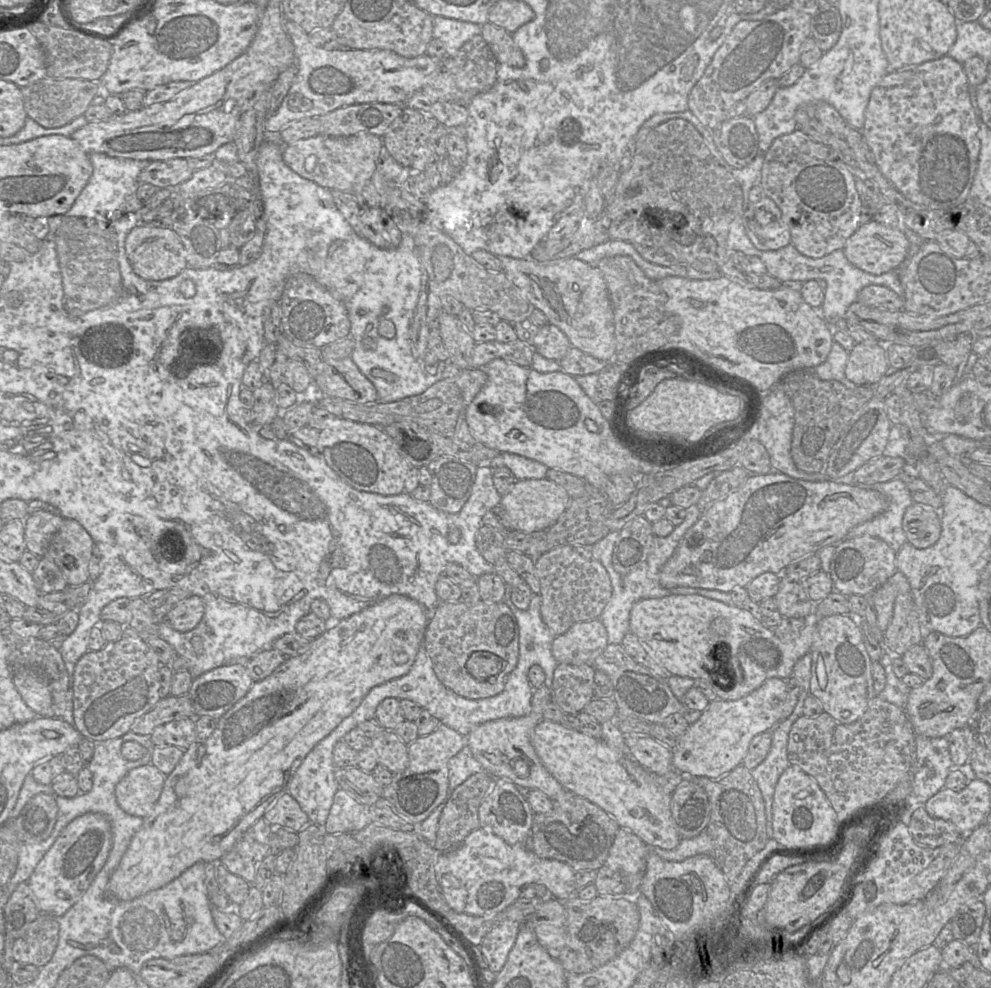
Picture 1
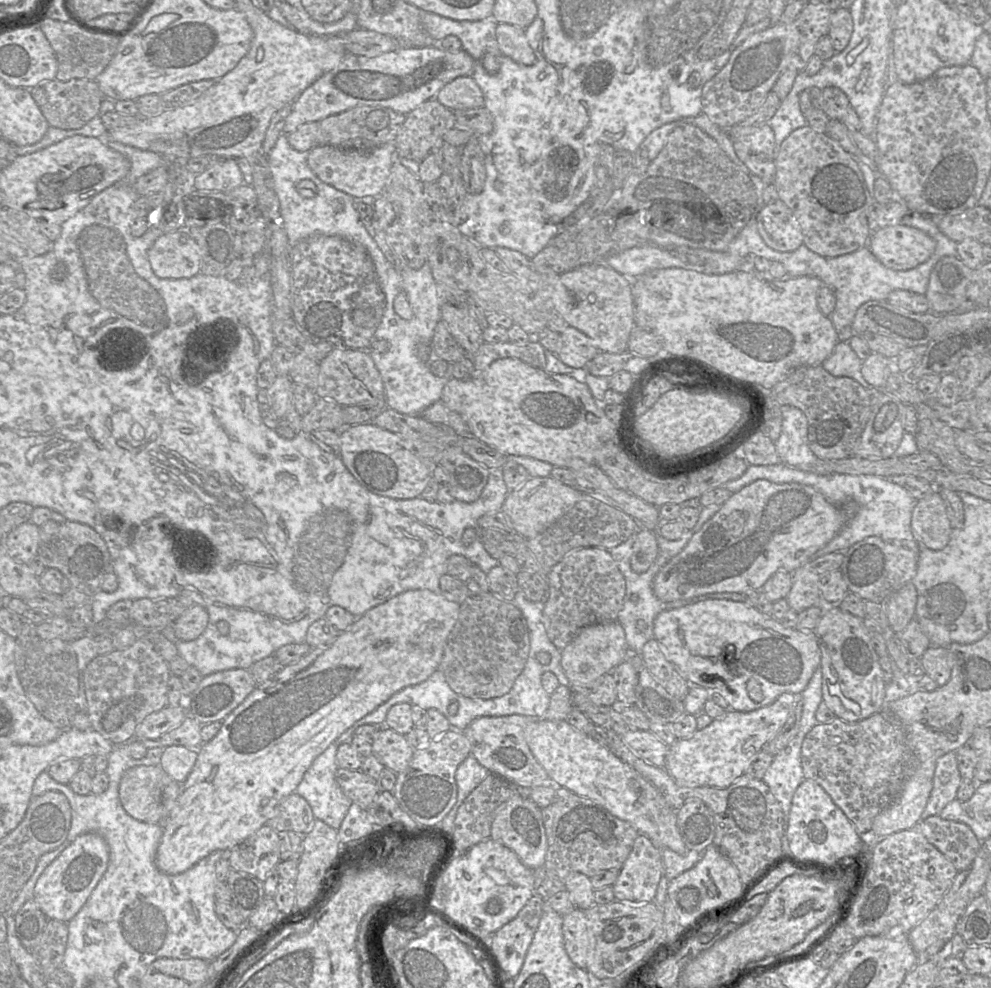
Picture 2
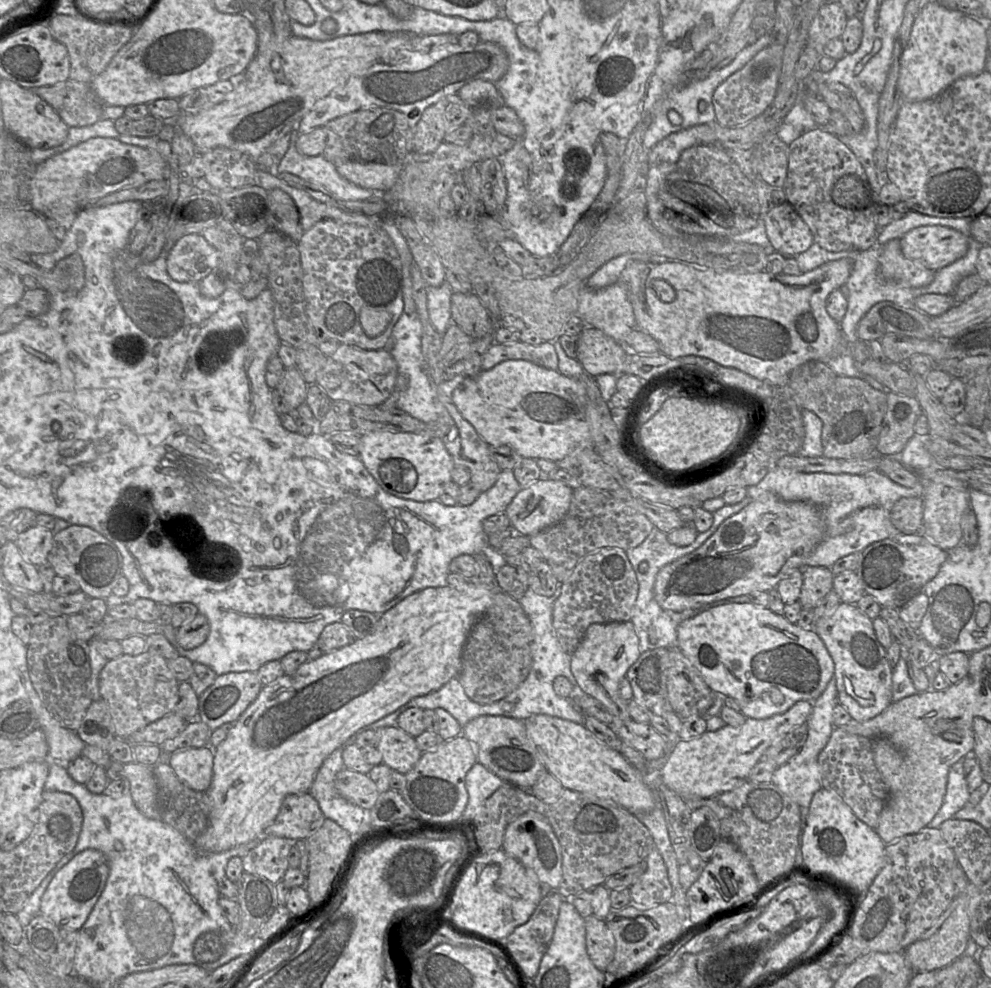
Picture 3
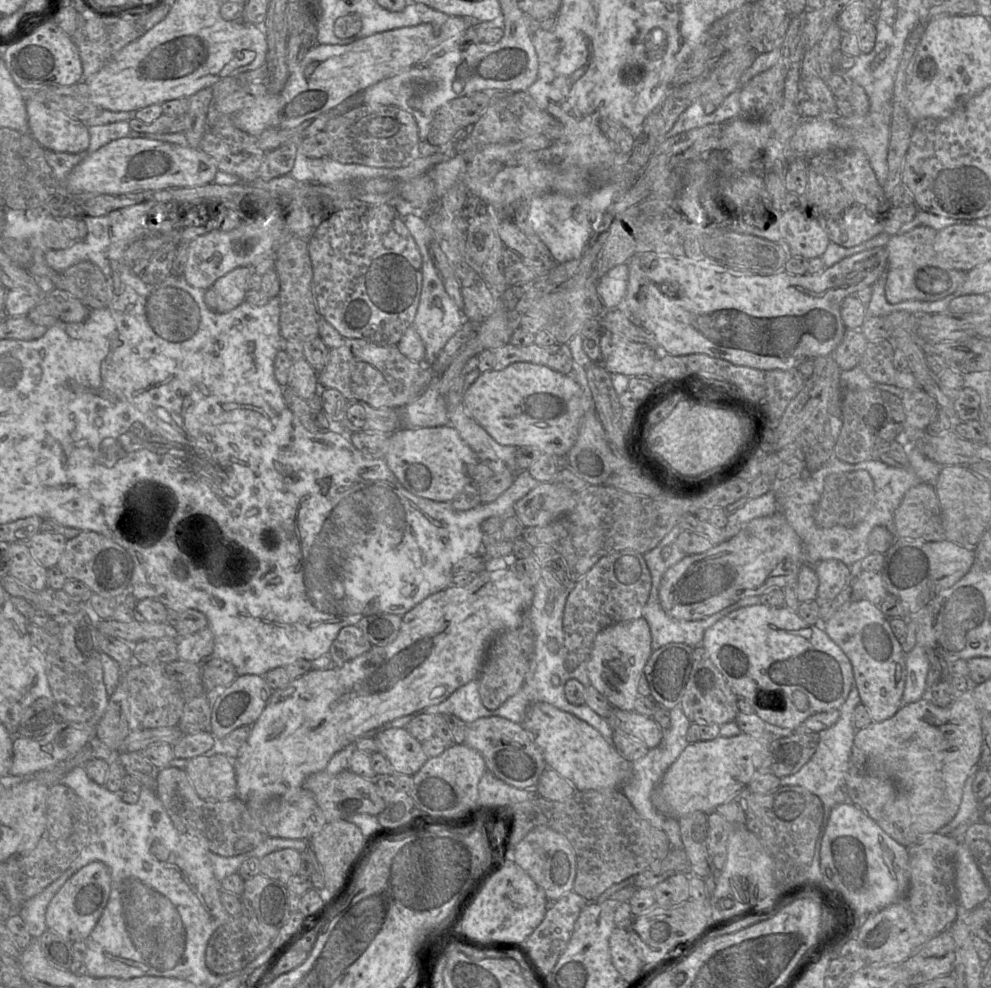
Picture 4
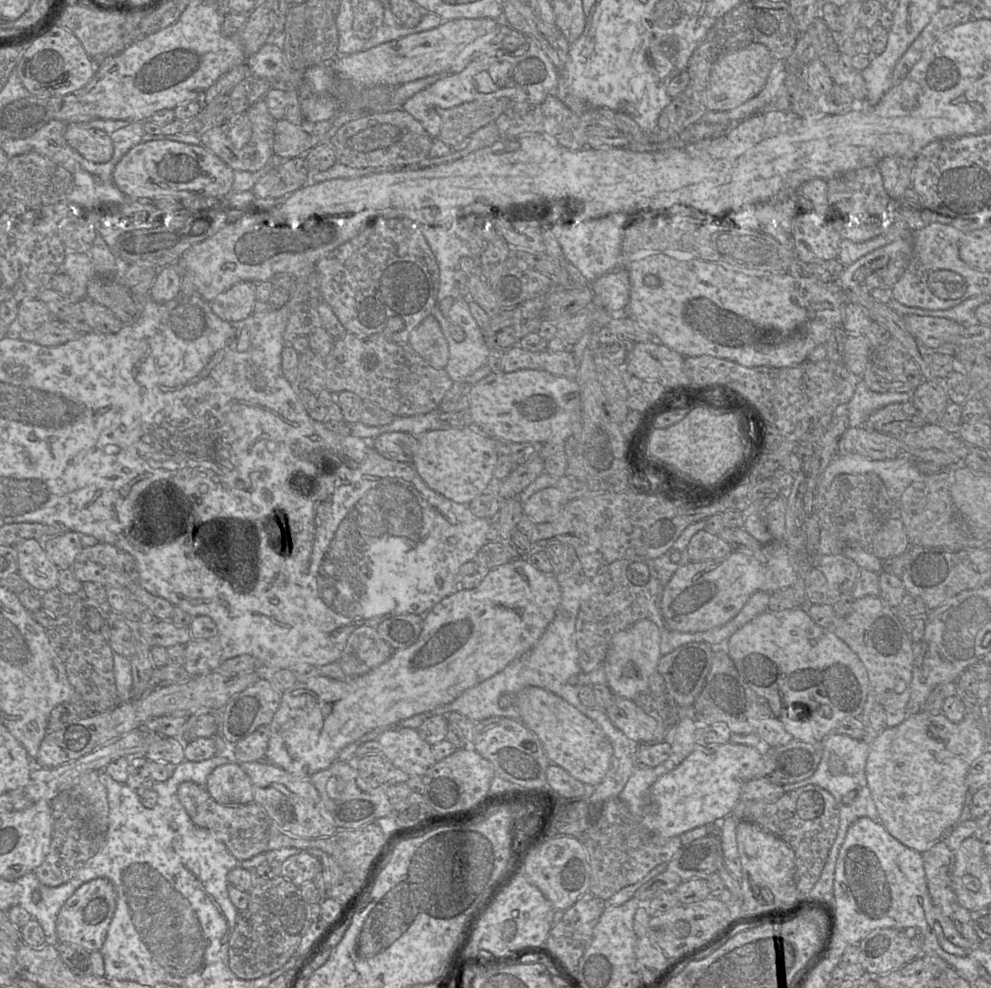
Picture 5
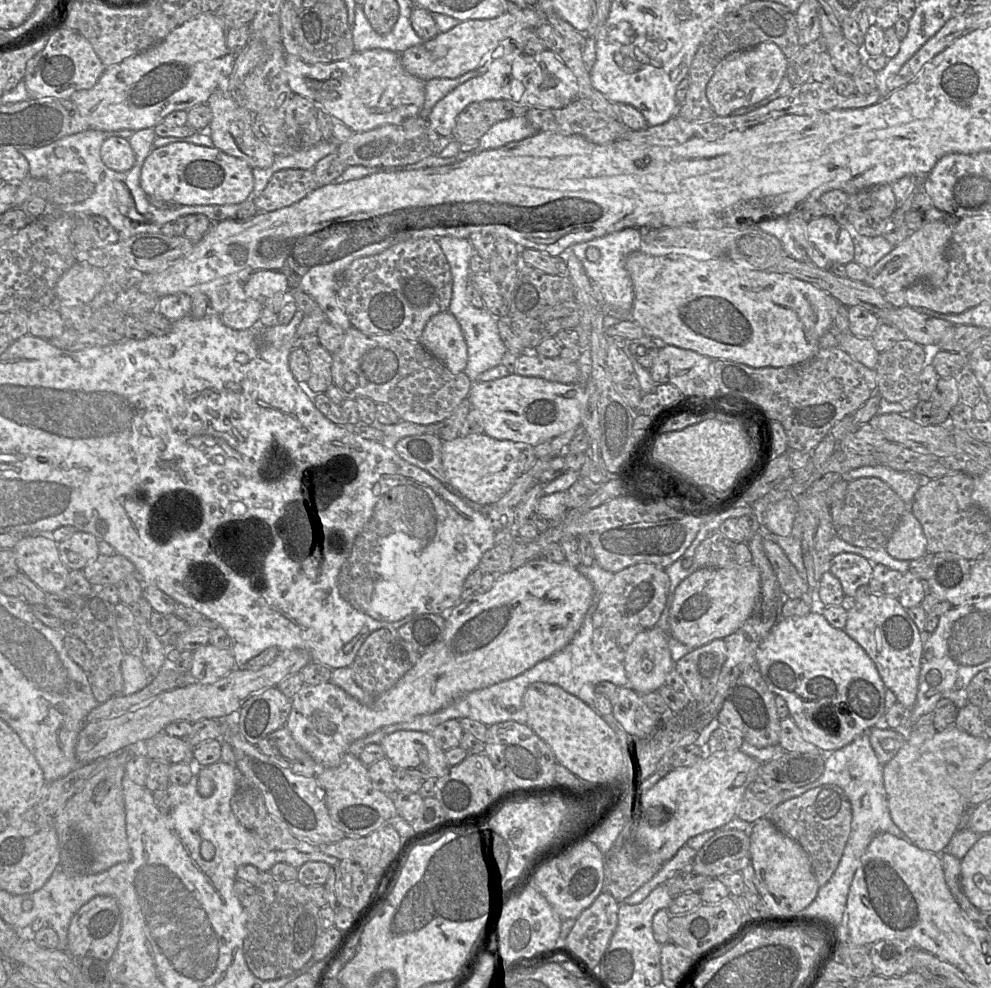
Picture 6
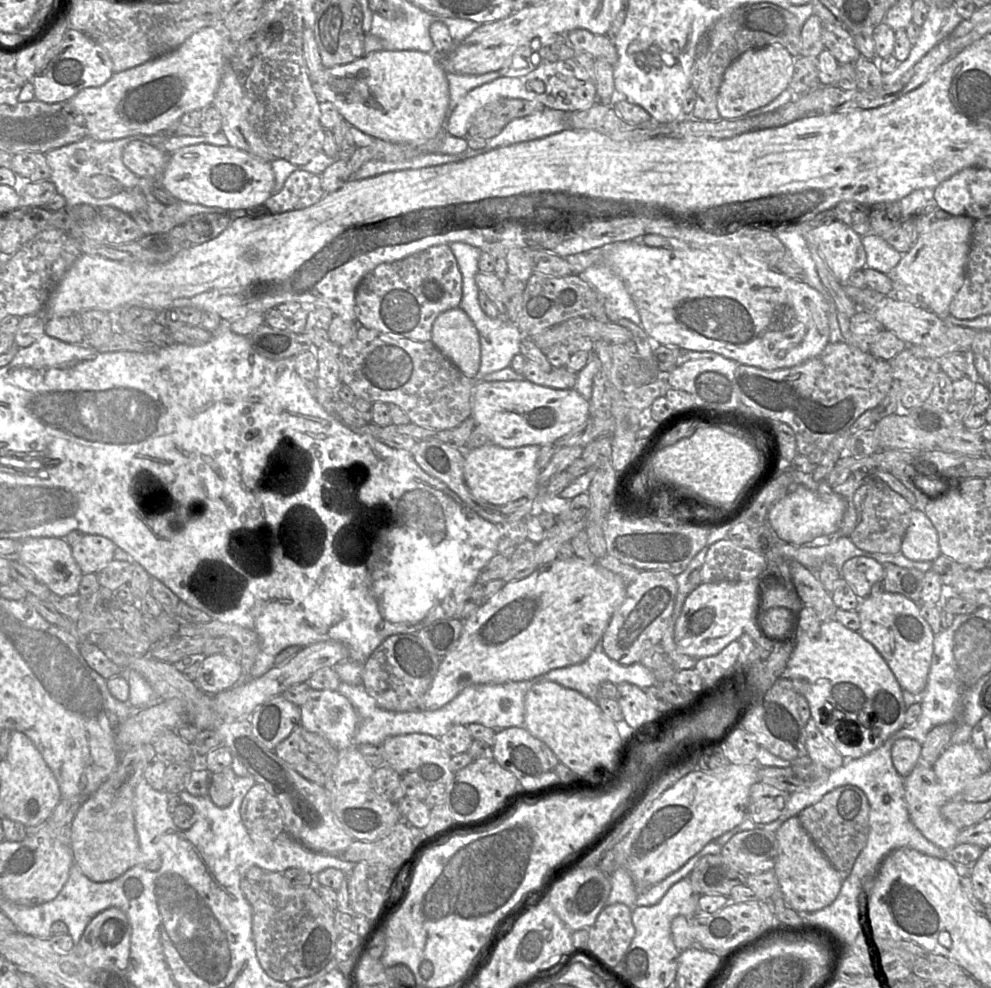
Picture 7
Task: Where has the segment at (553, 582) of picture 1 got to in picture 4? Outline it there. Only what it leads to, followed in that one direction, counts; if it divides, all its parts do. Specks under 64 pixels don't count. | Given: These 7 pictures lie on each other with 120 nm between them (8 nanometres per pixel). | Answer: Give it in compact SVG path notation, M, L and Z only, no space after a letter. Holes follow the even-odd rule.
M623 550L600 558L581 578L576 580L567 597L563 611L564 642L567 649L566 667L573 671L580 663L587 662L597 634L604 628L622 622L629 622L642 617L642 610L648 601L652 585L651 572L641 553Z

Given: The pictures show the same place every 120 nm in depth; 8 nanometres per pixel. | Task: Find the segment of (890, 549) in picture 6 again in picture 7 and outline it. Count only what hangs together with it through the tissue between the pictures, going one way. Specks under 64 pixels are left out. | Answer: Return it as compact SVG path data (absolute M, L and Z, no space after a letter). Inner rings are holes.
M914 509L912 512L901 553L915 561L933 561L942 554L938 531L921 509Z

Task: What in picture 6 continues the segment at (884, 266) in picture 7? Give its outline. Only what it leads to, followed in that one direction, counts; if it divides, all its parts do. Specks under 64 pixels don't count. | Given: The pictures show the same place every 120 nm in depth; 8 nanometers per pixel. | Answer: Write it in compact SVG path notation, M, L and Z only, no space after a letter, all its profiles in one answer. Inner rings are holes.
M849 230L849 232L854 242L854 262L866 269L872 268L894 247L883 235L868 237L854 230Z

